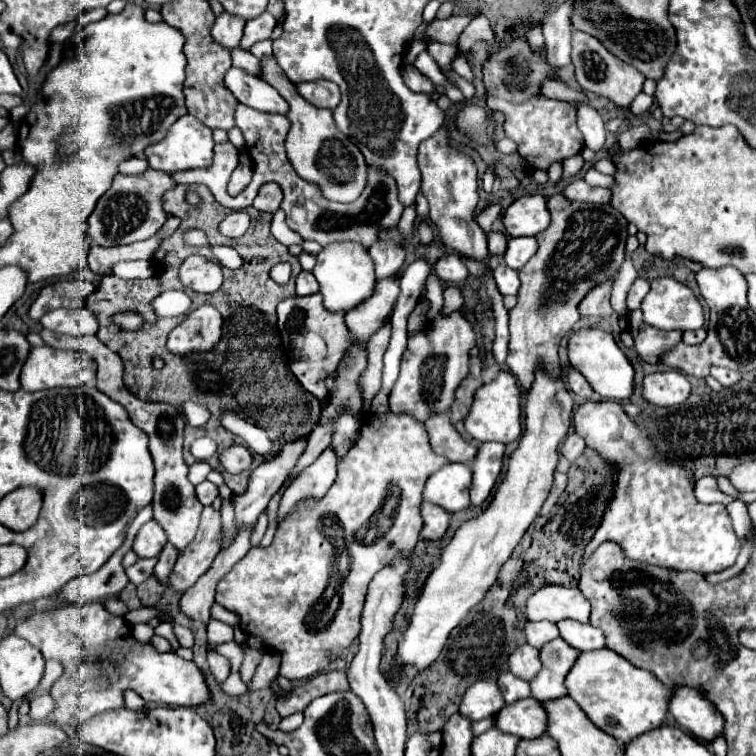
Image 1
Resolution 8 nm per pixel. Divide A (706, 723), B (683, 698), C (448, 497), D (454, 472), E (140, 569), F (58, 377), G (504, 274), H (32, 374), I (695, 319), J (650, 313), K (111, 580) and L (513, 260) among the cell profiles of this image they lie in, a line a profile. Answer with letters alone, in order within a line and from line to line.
A B
C D
E
F H
G
I J
K
L

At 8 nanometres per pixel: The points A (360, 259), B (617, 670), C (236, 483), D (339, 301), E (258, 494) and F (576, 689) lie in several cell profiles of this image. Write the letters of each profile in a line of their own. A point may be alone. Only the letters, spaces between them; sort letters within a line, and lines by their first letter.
A D
B F
C
E

